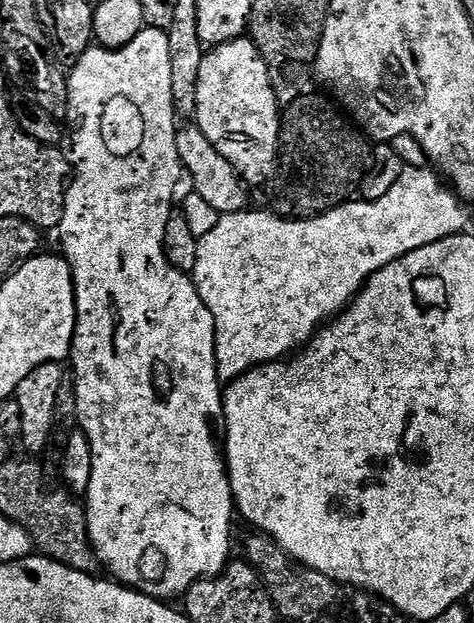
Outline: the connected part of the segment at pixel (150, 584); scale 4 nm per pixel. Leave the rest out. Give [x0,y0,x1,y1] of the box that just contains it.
[60,27,236,598]

